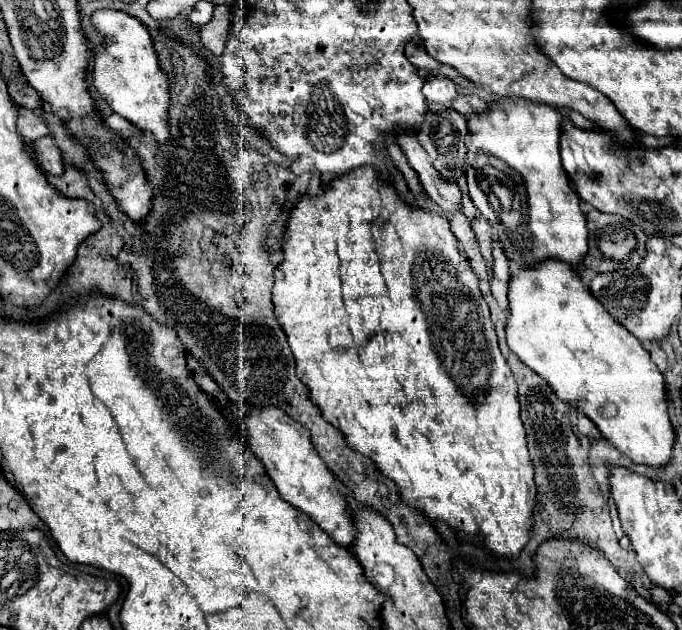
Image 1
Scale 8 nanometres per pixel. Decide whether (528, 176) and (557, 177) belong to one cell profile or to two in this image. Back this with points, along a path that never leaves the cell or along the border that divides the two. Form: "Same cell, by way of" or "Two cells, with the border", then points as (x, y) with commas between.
Same cell, by way of (543, 177)

